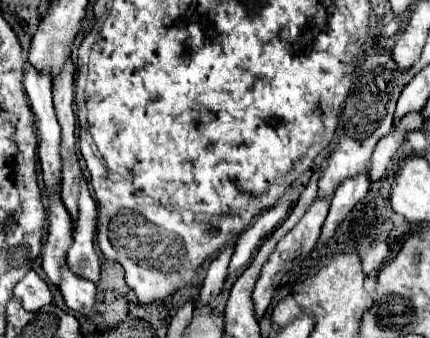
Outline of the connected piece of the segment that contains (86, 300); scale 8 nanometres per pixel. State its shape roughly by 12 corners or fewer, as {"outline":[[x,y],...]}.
{"outline":[[68,268],[60,292],[66,306],[88,316],[96,304],[96,284]]}

